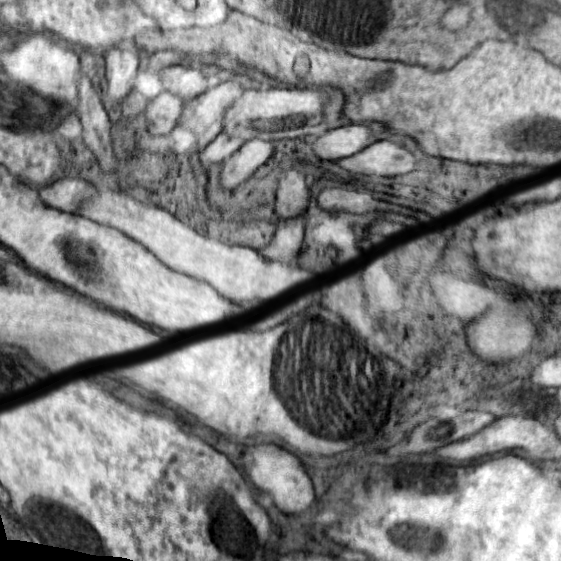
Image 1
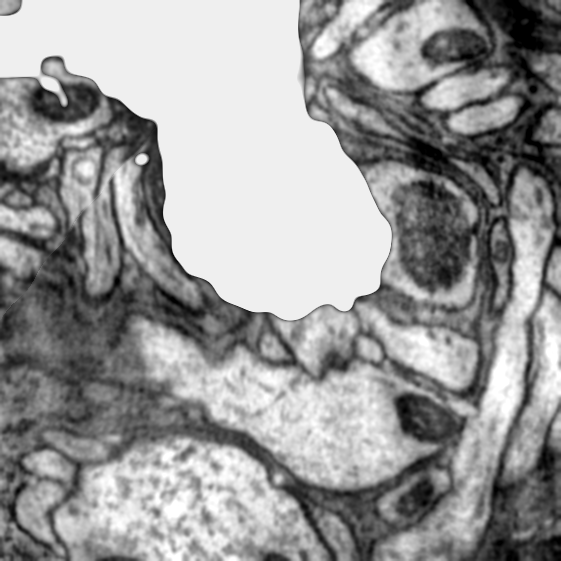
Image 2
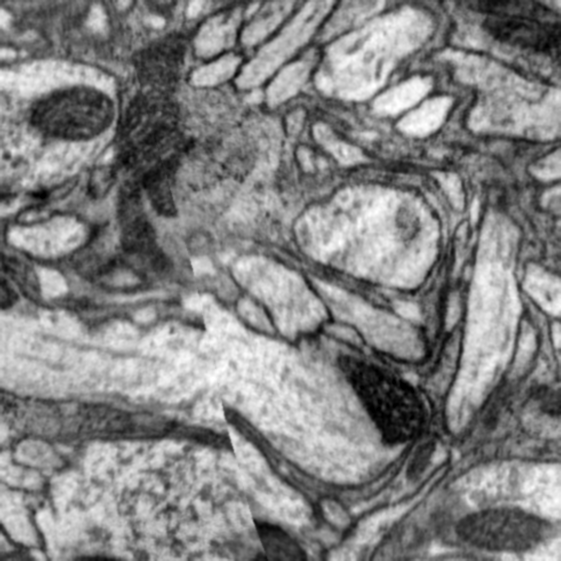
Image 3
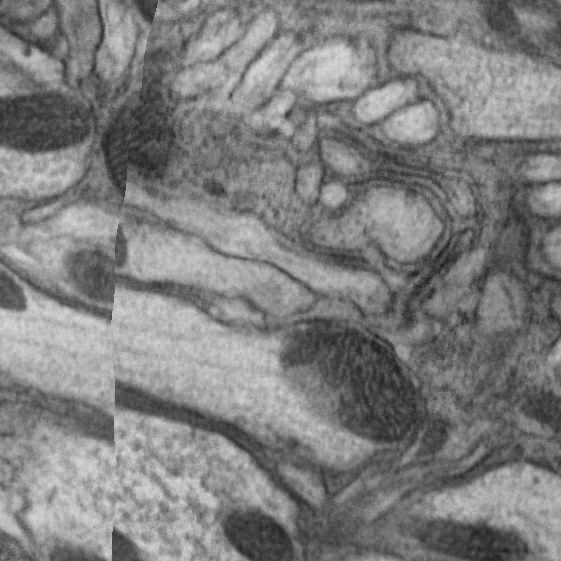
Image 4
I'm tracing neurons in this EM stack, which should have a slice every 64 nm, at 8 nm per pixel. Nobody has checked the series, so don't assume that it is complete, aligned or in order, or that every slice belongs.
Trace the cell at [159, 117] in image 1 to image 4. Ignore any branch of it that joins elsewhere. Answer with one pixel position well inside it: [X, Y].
[197, 79]

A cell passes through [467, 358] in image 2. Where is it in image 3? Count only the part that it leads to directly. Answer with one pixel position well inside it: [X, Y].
[382, 331]

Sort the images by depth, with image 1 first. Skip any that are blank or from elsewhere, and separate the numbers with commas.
1, 4, 3, 2

